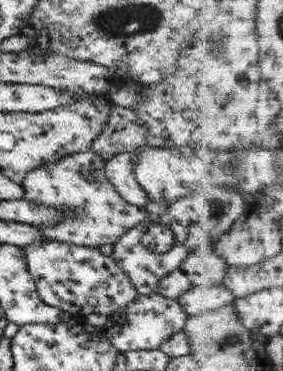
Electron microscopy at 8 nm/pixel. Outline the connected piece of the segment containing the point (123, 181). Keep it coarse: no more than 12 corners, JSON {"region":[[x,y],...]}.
{"region":[[134,156],[106,159],[105,180],[127,204],[149,198],[133,178]]}

